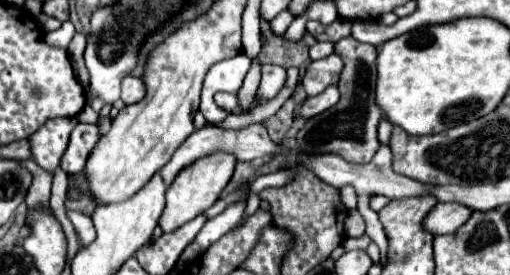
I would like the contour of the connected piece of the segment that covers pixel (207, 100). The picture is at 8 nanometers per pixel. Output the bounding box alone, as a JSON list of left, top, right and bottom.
[199,52,252,122]

